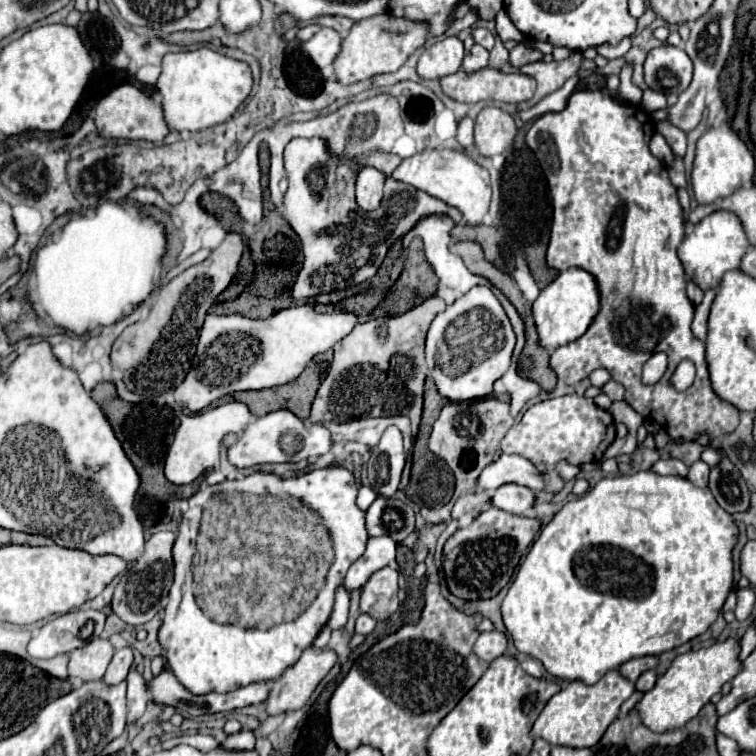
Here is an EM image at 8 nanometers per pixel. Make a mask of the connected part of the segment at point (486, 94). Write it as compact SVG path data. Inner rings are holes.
M482 69L482 71L476 71L472 75L464 73L464 71L458 71L454 75L446 75L442 77L440 81L442 85L442 91L446 97L454 99L454 101L462 101L462 103L476 103L476 101L492 101L492 103L512 103L512 105L518 105L526 99L532 99L534 95L534 89L536 89L536 81L528 75L522 75L522 73L502 73L502 71L496 71L496 69Z

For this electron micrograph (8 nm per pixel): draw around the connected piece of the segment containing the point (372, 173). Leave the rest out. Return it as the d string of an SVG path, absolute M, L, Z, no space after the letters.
M362 167L356 175L356 199L362 209L379 207L386 175L374 167Z

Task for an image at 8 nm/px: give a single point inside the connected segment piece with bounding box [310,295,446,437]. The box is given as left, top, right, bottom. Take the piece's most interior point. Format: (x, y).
(378, 370)

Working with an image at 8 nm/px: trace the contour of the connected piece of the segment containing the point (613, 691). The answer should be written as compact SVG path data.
M616 669L608 671L598 683L584 685L582 681L570 681L564 689L560 689L538 715L532 737L542 737L550 745L564 747L594 747L608 725L616 719L620 705L634 693L634 683L624 679Z

